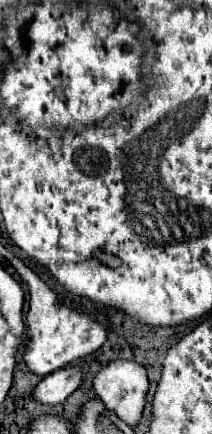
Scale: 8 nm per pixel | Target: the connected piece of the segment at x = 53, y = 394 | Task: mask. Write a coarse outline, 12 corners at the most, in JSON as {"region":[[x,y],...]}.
{"region":[[77,366],[47,374],[35,388],[43,404],[59,404],[83,384]]}

